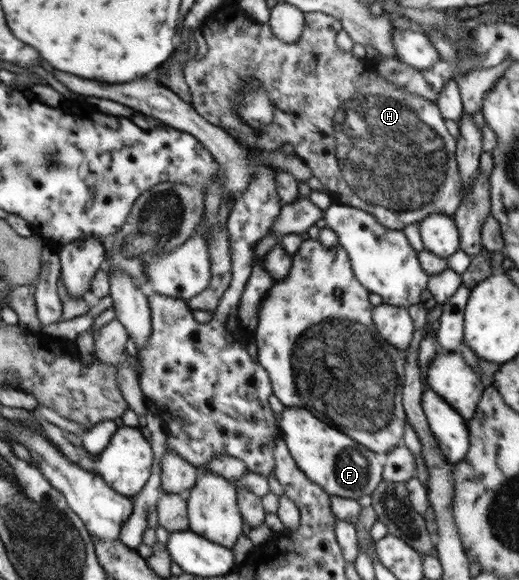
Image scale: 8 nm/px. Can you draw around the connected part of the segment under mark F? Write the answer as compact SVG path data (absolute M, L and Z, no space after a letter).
M286 407L280 416L278 430L299 469L329 495L359 500L378 488L383 465L376 458L376 453L364 445L360 446L353 438L331 427L317 415L306 409Z

